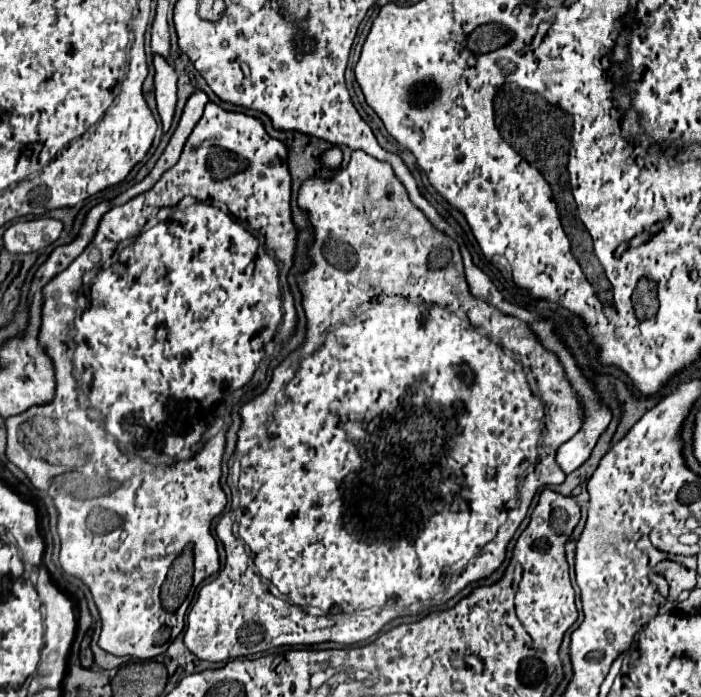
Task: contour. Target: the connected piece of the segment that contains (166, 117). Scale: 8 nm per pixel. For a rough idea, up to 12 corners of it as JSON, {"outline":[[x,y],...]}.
{"outline":[[154,57],[156,103],[164,133],[176,109],[176,71]]}

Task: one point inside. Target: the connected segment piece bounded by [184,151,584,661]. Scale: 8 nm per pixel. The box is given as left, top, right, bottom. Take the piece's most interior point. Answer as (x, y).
(395, 452)

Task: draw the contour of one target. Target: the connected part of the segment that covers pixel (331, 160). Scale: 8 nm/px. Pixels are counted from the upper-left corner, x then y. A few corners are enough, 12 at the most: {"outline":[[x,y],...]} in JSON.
{"outline":[[338,147],[326,151],[322,163],[338,169],[342,163],[342,151]]}

